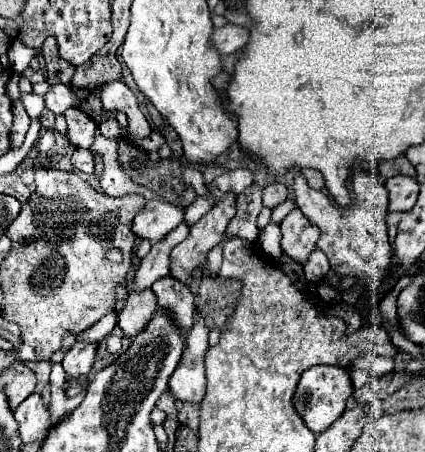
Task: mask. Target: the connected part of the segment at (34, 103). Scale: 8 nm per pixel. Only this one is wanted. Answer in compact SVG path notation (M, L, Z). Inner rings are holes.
M33 92L21 94L21 102L23 102L23 106L25 106L25 110L27 110L27 114L29 114L31 118L39 118L41 110L45 108L45 100L43 100L41 96L33 94Z

